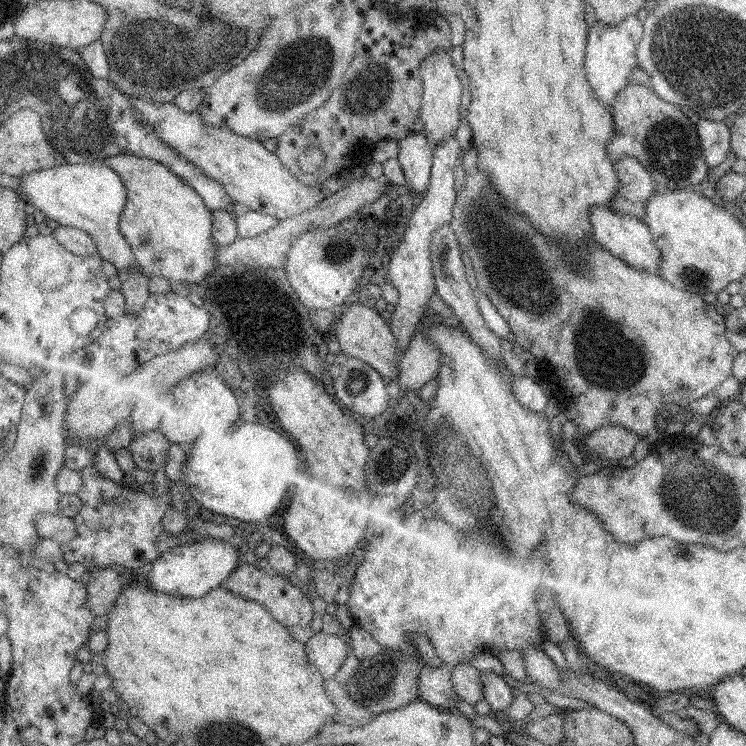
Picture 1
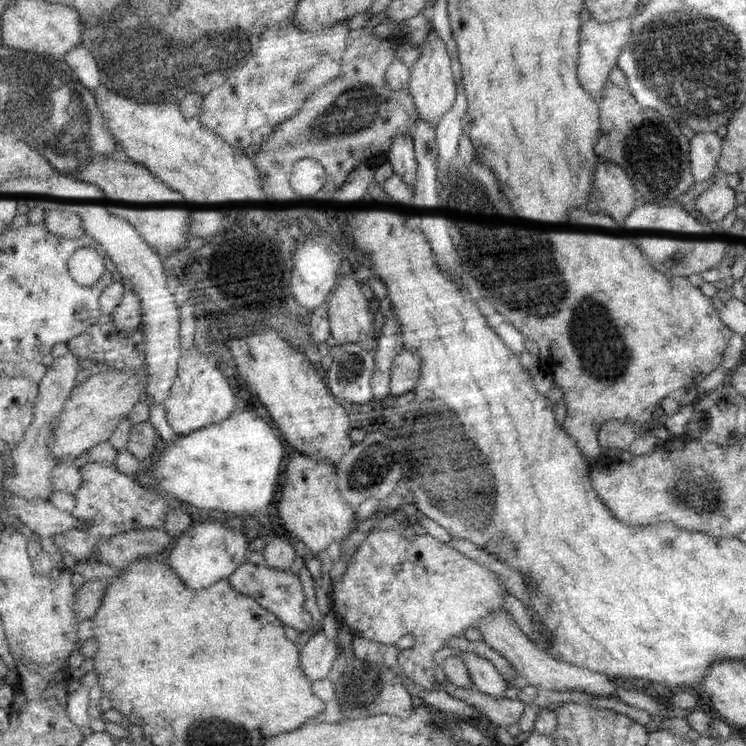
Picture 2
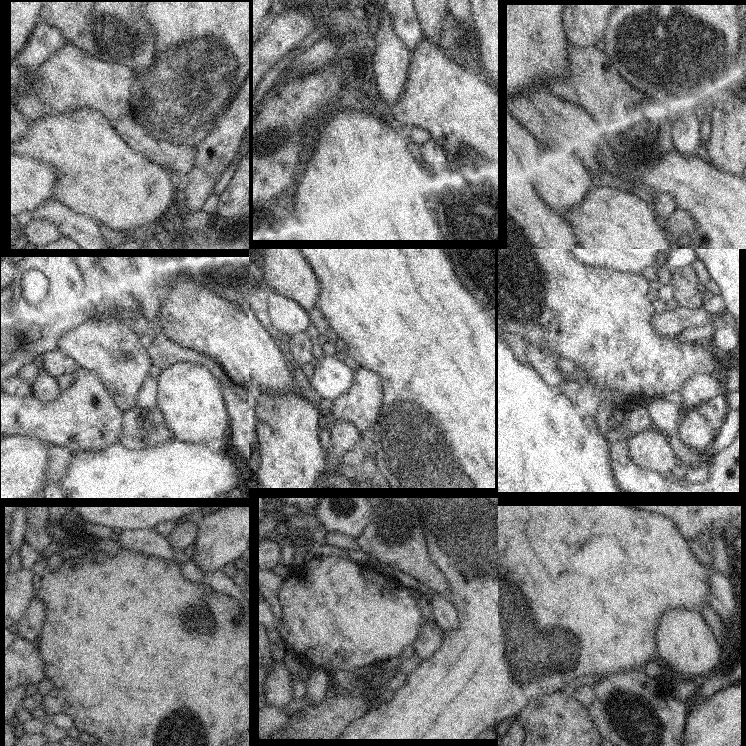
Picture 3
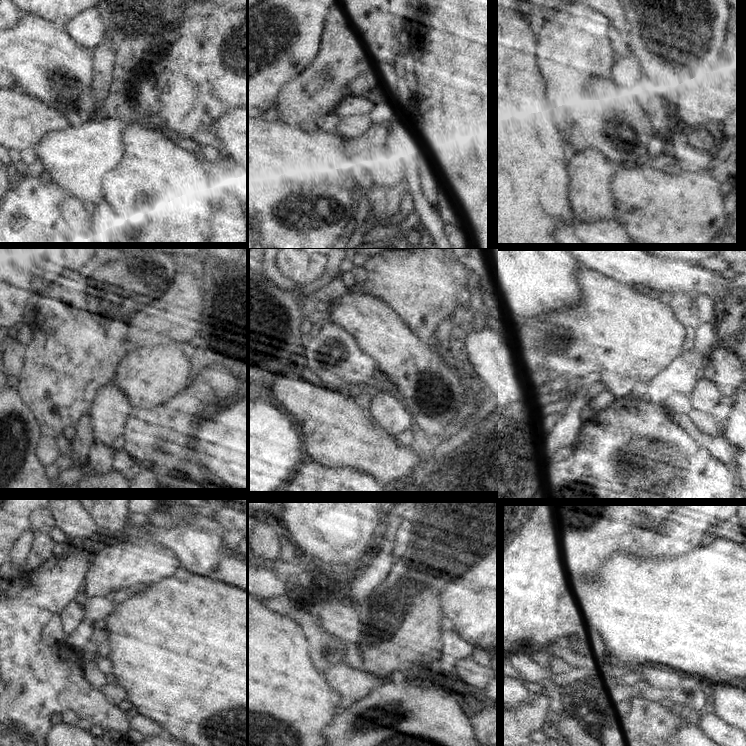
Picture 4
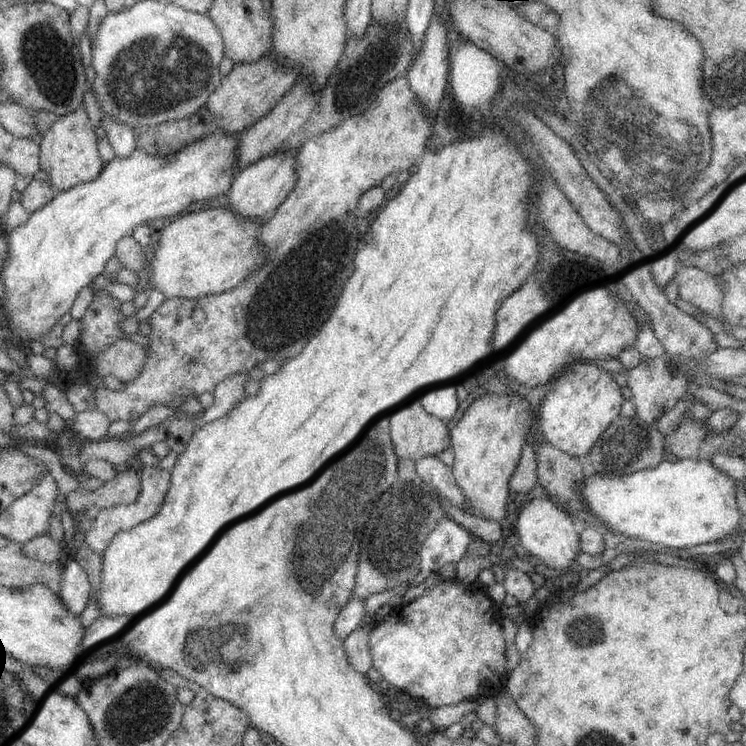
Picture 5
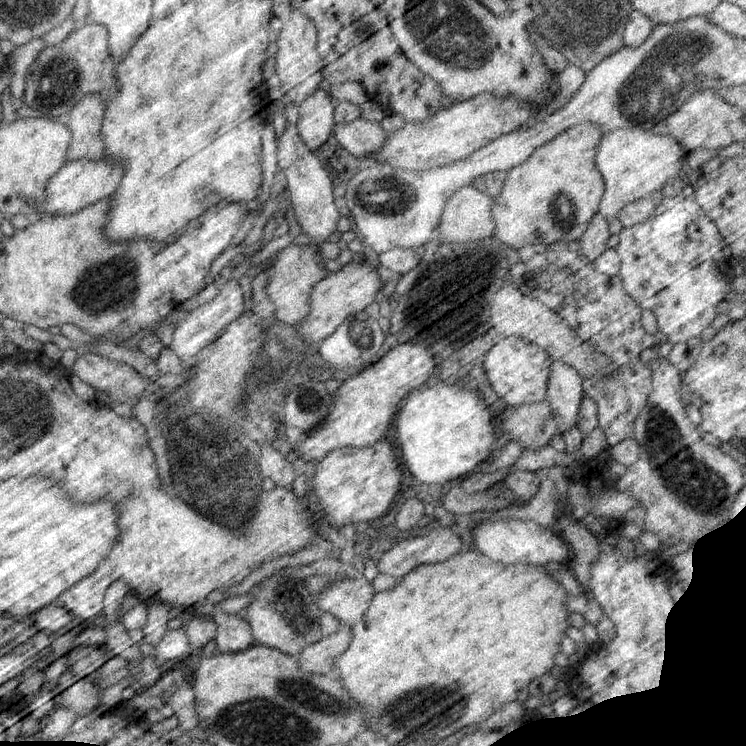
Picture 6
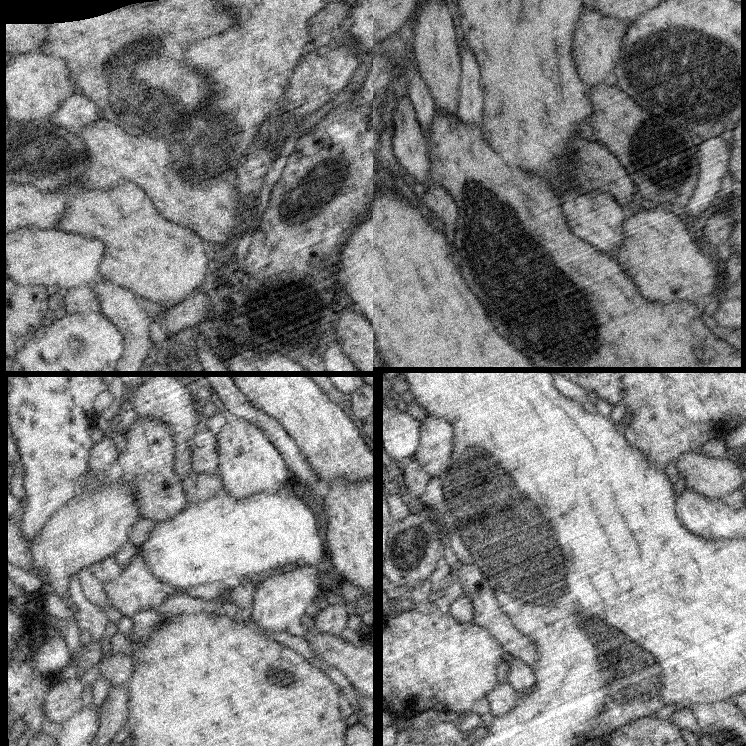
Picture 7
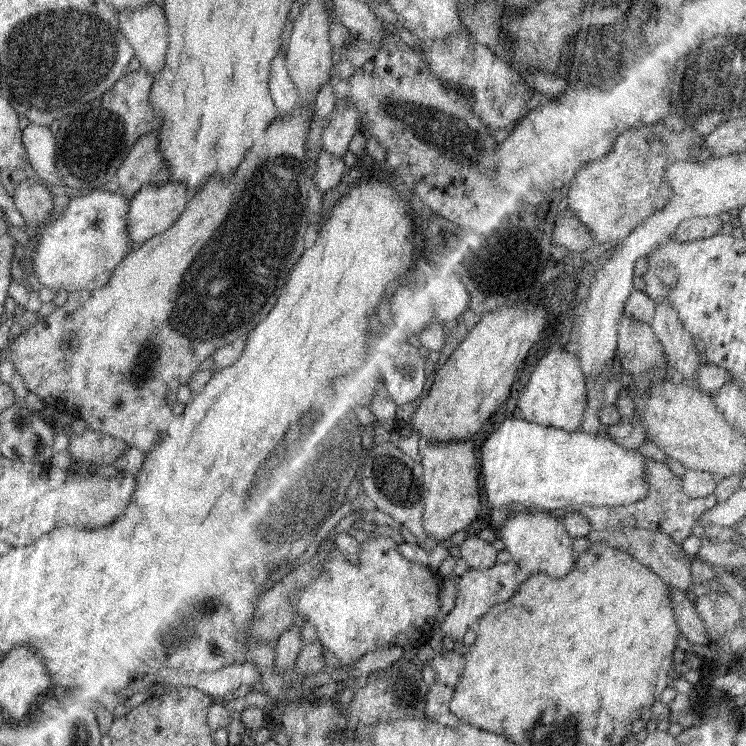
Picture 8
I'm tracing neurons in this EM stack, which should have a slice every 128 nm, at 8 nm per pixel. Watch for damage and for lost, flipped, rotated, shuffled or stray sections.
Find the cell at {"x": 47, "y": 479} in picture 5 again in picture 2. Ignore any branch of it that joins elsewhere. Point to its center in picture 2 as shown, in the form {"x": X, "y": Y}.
{"x": 718, "y": 491}

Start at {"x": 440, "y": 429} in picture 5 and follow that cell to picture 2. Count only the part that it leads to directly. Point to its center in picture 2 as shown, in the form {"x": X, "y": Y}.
{"x": 406, "y": 369}

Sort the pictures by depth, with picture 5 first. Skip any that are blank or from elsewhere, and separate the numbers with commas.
5, 3, 7, 8, 2, 1, 6, 4

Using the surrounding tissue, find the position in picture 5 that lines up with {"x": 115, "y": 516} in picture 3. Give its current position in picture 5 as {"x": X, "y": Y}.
{"x": 664, "y": 534}

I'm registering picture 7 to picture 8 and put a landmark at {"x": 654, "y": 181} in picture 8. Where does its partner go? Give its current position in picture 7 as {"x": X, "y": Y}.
{"x": 134, "y": 252}

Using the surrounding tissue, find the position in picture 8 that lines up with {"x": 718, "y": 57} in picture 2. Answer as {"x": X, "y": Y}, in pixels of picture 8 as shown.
{"x": 20, "y": 53}

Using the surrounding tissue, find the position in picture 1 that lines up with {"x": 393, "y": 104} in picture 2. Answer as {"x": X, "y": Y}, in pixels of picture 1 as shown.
{"x": 399, "y": 91}

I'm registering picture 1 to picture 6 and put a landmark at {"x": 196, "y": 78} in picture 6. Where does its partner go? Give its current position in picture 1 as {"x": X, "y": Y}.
{"x": 538, "y": 142}

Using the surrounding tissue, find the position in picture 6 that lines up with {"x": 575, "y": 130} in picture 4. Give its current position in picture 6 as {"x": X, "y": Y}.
{"x": 92, "y": 89}

